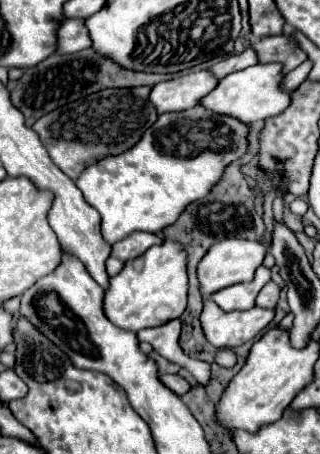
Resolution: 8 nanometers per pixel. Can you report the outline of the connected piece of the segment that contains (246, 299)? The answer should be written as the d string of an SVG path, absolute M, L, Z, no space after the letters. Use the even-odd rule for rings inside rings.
M261 266L251 284L233 284L219 292L213 292L211 300L225 312L229 310L249 310L255 306L255 298L259 290L271 280L271 270Z

